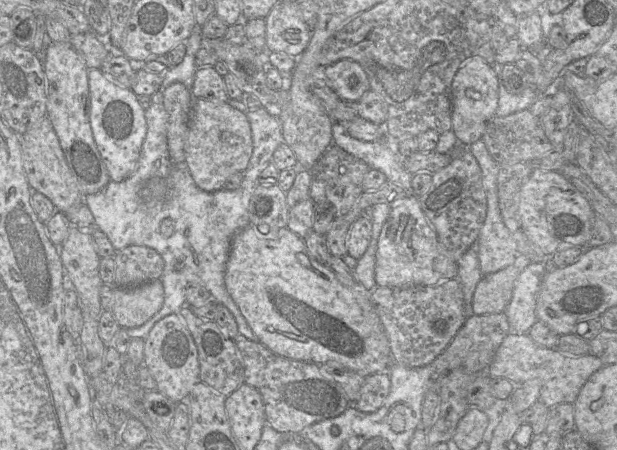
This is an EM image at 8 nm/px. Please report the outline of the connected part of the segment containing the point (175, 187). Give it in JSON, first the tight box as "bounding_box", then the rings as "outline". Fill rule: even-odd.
{"bounding_box":[84,28,285,341],"outline":[[[198,28],[191,33],[186,43],[186,54],[181,63],[169,68],[163,74],[163,82],[151,96],[151,104],[145,110],[147,133],[136,169],[122,182],[110,181],[100,192],[84,196],[84,203],[92,212],[96,228],[103,231],[116,251],[130,245],[147,246],[162,257],[164,268],[160,281],[164,290],[164,302],[154,315],[154,323],[165,316],[179,312],[185,305],[185,290],[188,284],[198,284],[206,288],[213,301],[225,306],[233,315],[240,335],[250,341],[258,341],[248,326],[239,308],[228,294],[224,284],[225,266],[232,238],[249,225],[248,207],[253,191],[259,185],[259,174],[272,163],[276,148],[285,143],[282,128],[277,117],[270,115],[263,107],[248,110],[242,100],[228,99],[228,104],[246,113],[250,123],[253,151],[243,172],[239,188],[215,192],[201,190],[192,179],[186,162],[173,164],[167,143],[167,113],[163,105],[163,93],[174,82],[180,82],[190,91],[195,72],[195,56],[201,48],[202,35]],[[152,178],[165,179],[169,197],[163,203],[146,205],[141,198],[141,190]],[[175,263],[183,263],[181,270],[175,270]]]}

